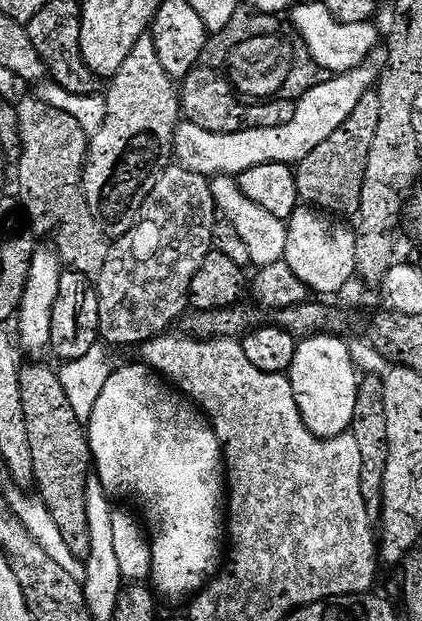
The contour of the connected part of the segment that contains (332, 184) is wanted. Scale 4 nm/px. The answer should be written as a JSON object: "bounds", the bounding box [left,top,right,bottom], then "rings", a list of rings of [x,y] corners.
{"bounds":[295,90,381,218],"rings":[[[372,90],[357,102],[357,110],[313,154],[309,154],[295,168],[295,181],[300,201],[323,214],[335,218],[354,217],[361,206],[361,186],[365,182],[365,166],[369,162],[369,146],[373,146],[373,130],[381,115],[378,91]]]}

